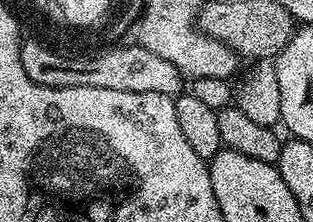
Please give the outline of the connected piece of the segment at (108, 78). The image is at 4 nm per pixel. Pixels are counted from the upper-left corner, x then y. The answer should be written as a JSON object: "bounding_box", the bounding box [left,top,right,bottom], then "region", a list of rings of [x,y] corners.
{"bounding_box":[20,43,185,96],"region":[[[36,43],[20,45],[20,60],[26,77],[38,85],[47,87],[97,87],[98,89],[126,89],[130,93],[162,93],[177,96],[185,90],[184,74],[170,61],[158,57],[158,53],[150,53],[150,49],[139,45],[132,47],[108,47],[89,59],[76,55],[71,59],[68,55],[59,55],[55,46],[48,51],[44,47],[36,47]]]}

